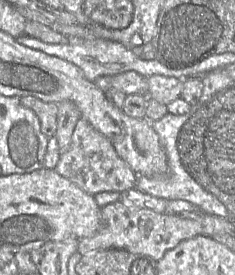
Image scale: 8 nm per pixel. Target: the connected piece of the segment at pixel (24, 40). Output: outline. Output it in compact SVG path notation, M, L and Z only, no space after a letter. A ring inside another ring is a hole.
M22 35L21 37L16 38L16 40L23 46L42 51L51 56L57 56L75 64L83 71L84 76L91 82L94 82L97 78L102 76L117 75L126 71L136 71L145 77L151 75L163 75L180 78L182 80L188 78L188 69L172 69L156 59L141 59L130 48L111 40L96 38L80 44L58 44L45 43L40 39L27 35Z

